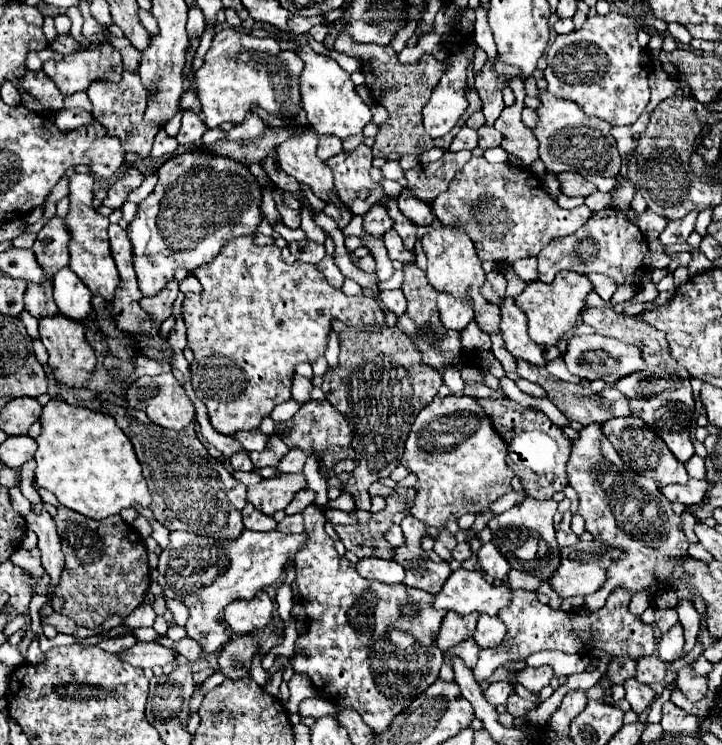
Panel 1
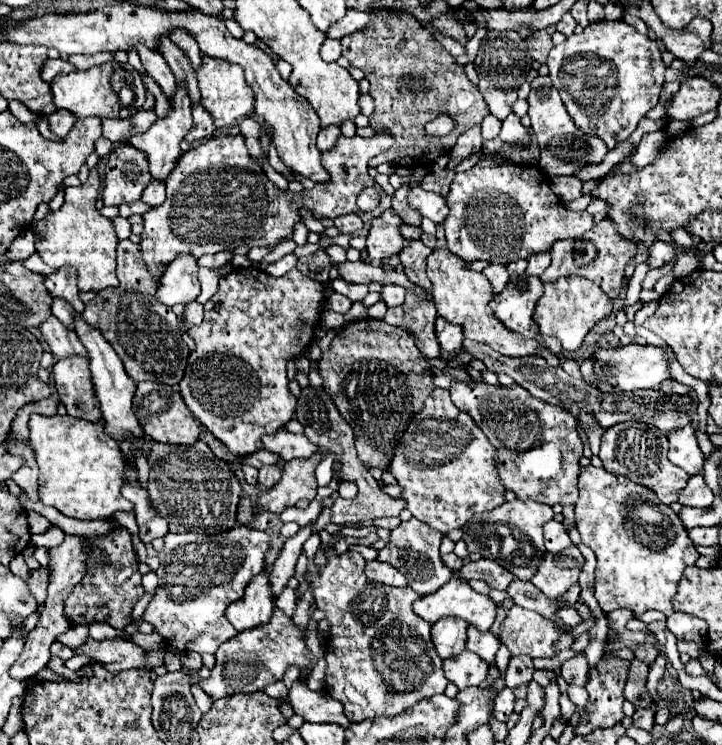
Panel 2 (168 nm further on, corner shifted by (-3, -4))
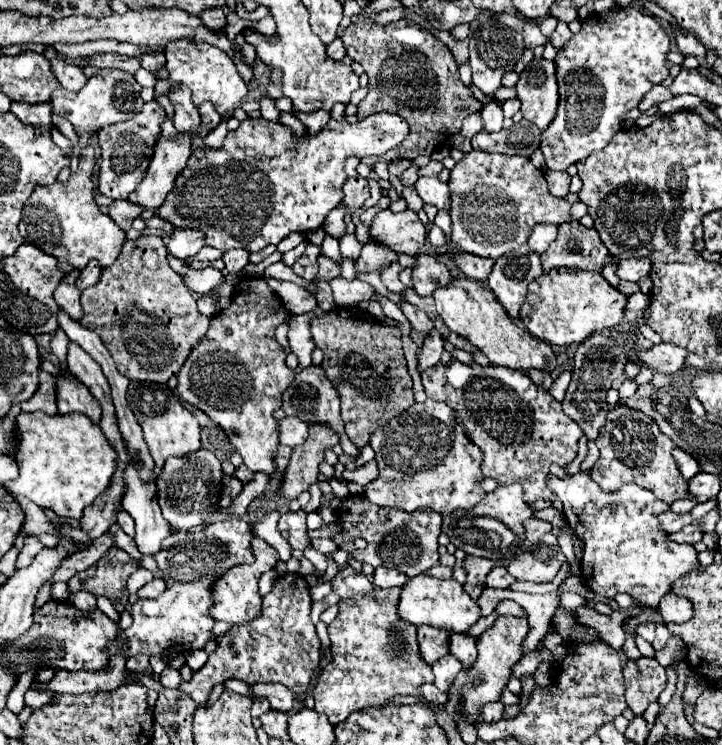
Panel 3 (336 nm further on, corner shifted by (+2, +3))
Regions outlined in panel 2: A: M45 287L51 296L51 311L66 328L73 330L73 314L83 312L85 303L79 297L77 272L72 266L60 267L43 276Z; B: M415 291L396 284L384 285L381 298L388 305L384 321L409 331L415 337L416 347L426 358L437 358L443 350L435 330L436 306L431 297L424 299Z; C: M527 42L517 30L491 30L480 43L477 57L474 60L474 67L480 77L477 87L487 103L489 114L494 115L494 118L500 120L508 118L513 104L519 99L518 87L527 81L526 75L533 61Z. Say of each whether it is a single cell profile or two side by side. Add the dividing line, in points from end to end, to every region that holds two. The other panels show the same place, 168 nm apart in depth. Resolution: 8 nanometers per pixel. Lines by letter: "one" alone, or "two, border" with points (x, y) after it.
A: two, border (51, 296), (63, 298), (75, 310)
B: two, border (407, 290), (402, 304), (388, 308)
C: one

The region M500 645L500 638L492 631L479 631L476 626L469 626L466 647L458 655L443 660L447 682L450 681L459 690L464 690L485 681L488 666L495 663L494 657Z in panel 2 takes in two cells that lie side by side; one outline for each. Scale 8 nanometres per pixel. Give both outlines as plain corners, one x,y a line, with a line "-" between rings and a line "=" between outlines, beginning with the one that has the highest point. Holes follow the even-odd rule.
469,626
467,632
466,647
468,651
479,655
479,658
484,659
489,664
494,664
496,651
500,649
500,638
492,633
492,631
479,631
476,626
=
463,649
458,655
443,660
443,670
447,682
452,682
459,690
476,687
485,681
489,663
472,651

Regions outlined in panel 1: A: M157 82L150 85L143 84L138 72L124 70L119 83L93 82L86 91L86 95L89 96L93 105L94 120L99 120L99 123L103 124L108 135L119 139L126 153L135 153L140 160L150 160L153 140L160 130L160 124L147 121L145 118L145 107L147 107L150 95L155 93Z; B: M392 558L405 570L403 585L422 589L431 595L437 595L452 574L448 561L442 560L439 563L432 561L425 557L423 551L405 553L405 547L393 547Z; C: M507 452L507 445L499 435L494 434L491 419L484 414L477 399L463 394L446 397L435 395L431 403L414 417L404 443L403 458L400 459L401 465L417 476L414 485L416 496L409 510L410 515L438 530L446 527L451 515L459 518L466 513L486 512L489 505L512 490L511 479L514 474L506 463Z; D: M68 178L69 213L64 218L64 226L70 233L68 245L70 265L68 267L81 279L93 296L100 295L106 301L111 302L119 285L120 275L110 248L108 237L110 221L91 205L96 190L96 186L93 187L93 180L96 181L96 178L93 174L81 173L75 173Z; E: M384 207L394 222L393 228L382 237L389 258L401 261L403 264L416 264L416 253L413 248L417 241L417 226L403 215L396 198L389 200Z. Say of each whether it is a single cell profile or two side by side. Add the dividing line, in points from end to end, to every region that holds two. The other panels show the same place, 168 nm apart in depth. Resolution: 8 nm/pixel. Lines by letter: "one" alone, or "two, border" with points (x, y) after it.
A: one
B: one
C: one
D: one
E: two, border (392, 229), (402, 242), (412, 249)

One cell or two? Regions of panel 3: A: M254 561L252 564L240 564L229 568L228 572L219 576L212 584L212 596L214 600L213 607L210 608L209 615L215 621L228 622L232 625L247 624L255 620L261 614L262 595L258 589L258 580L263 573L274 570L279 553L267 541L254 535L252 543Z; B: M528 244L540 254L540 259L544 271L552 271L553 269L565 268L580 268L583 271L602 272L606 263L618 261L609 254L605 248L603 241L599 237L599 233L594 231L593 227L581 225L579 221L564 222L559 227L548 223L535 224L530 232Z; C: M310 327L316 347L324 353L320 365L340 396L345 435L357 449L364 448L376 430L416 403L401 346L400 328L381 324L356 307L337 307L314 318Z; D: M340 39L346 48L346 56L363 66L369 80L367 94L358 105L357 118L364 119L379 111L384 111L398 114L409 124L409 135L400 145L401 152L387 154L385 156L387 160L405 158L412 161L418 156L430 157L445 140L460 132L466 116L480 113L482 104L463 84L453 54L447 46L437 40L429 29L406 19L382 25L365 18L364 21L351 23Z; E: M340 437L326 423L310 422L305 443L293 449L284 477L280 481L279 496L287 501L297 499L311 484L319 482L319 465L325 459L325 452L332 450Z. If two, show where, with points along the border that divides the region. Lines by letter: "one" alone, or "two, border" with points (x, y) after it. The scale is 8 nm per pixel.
A: one
B: two, border (558, 227), (556, 237), (541, 254)
C: one
D: one
E: one

